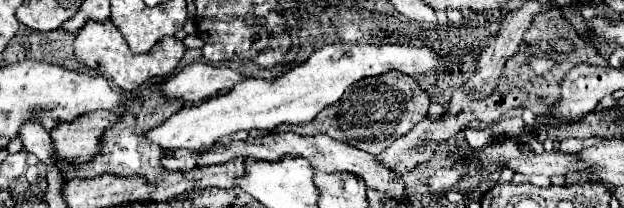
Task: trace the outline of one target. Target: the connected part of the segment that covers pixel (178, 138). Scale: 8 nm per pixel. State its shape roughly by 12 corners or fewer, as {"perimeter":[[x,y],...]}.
{"perimeter":[[327,44],[145,132],[201,150],[307,124],[361,78],[445,68],[429,46]]}

